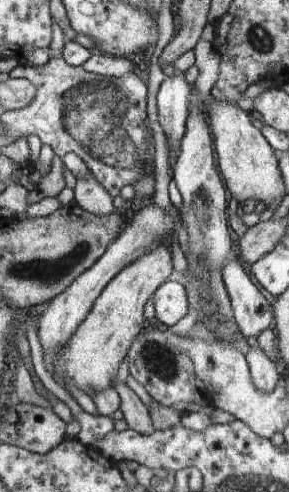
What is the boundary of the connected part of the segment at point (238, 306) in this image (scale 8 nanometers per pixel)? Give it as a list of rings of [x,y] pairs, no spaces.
[[[232,257],[225,264],[225,285],[229,297],[232,297],[233,313],[236,313],[237,325],[247,339],[258,337],[273,321],[273,309],[264,292],[253,284],[238,257]]]

